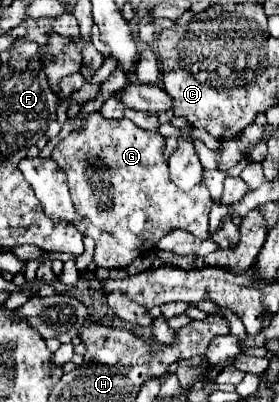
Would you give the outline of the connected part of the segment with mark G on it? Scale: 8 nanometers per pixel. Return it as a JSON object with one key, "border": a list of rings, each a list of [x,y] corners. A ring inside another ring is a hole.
{"border":[[[94,112],[54,148],[52,158],[64,168],[74,206],[86,220],[86,224],[74,226],[96,240],[92,258],[96,266],[126,270],[140,254],[152,250],[154,242],[170,228],[188,230],[200,240],[210,236],[208,216],[214,202],[206,186],[200,182],[190,192],[182,192],[170,180],[166,138],[154,130],[142,130],[130,120],[106,120]]]}

